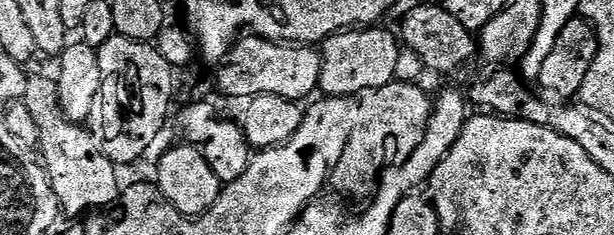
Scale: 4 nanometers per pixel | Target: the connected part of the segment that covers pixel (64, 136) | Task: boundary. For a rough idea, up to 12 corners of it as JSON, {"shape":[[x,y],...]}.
{"shape":[[30,79],[48,187],[64,215],[105,210],[118,169],[70,123],[54,81]]}

